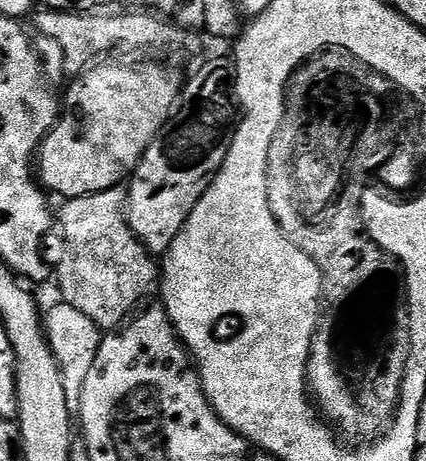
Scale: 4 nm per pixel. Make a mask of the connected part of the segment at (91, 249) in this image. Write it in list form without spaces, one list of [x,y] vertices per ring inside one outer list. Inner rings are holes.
[[[113,186],[111,189],[104,190],[101,193],[91,193],[83,197],[75,197],[66,199],[62,203],[62,210],[58,211],[57,214],[57,224],[63,234],[65,244],[67,246],[67,252],[65,254],[65,262],[61,263],[59,266],[59,288],[61,290],[62,301],[66,304],[81,310],[83,314],[89,316],[93,322],[99,327],[103,332],[111,332],[118,329],[129,317],[129,312],[143,299],[154,296],[158,293],[160,289],[160,273],[161,268],[158,261],[154,258],[154,255],[150,254],[149,250],[142,244],[140,240],[133,234],[132,230],[128,225],[128,189],[126,187]]]

